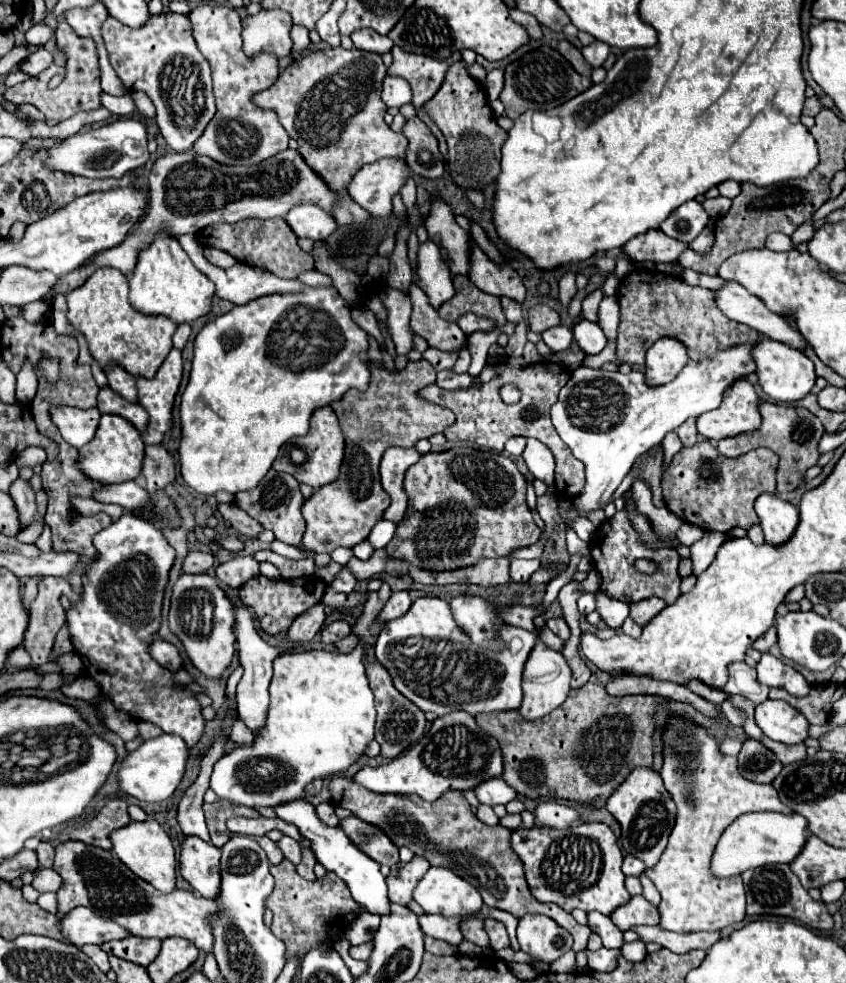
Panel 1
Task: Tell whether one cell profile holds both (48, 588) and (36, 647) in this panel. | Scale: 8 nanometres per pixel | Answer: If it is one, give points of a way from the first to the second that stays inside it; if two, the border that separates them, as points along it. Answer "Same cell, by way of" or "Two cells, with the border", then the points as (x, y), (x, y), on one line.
Same cell, by way of (41, 618)

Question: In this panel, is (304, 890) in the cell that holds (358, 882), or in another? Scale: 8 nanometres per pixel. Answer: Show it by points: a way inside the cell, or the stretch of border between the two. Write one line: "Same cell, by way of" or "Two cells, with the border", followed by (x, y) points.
Two cells, with the border (327, 872), (336, 873), (345, 881), (355, 901), (364, 906), (366, 911)

